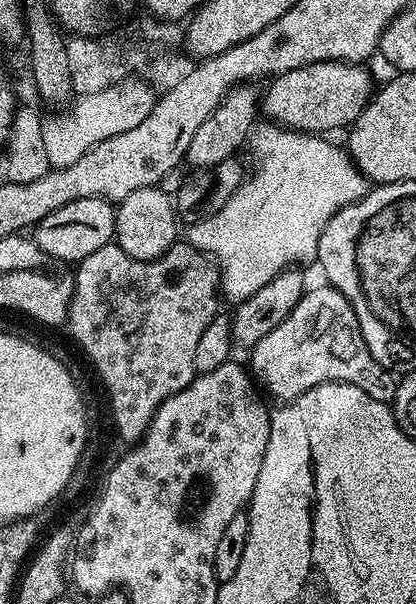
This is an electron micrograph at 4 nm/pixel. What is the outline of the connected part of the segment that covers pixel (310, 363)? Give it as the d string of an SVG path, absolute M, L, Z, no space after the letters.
M286 316L283 324L279 324L271 332L267 332L267 336L263 336L263 340L253 346L251 357L253 357L251 370L256 381L266 391L269 389L275 397L281 398L277 400L282 403L291 402L293 399L303 396L303 392L307 392L311 386L318 386L324 382L350 382L356 386L361 385L363 392L367 392L367 396L371 396L371 400L380 402L392 403L393 397L397 395L398 379L390 371L384 370L379 364L379 360L375 360L371 356L363 338L293 338L293 318L290 316Z

